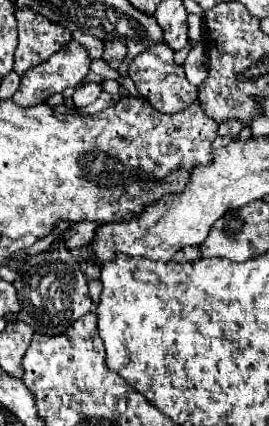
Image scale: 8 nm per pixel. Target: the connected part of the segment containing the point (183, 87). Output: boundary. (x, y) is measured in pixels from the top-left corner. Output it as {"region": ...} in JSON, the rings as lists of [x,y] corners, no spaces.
{"region":[[[151,46],[151,50],[145,50],[129,64],[129,76],[135,82],[137,92],[159,112],[163,114],[175,114],[177,110],[187,108],[197,98],[197,88],[191,86],[185,78],[185,72],[181,66],[173,62],[173,52],[169,46]]]}

